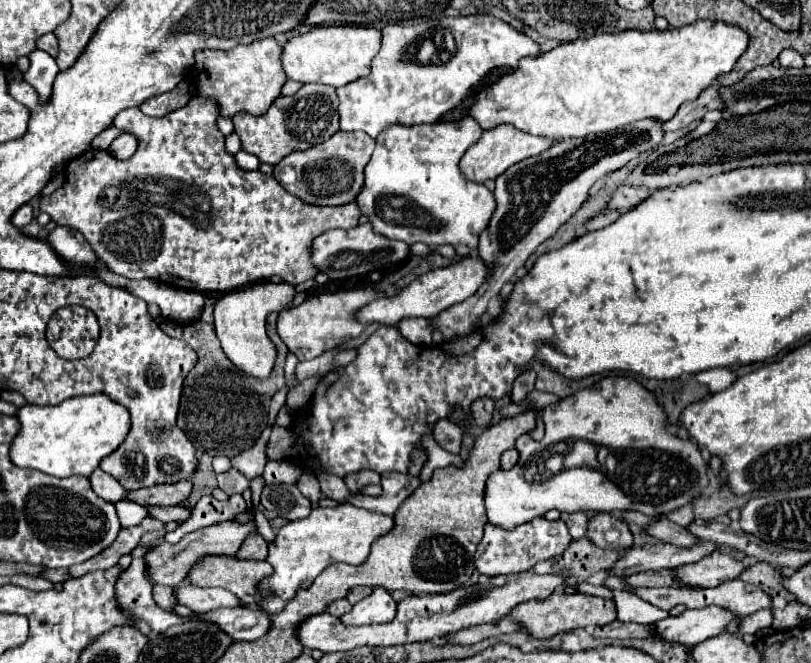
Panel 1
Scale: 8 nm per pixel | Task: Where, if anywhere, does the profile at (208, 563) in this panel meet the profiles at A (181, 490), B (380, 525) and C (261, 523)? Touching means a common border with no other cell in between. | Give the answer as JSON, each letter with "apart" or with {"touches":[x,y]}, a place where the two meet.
{"A":"apart","B":{"touches":[262,577]},"C":"apart"}

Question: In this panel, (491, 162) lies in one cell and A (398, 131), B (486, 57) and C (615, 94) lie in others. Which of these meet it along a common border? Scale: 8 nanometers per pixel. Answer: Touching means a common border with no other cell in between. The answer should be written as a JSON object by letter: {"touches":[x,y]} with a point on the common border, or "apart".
{"A":{"touches":[462,156]},"B":"apart","C":{"touches":[519,130]}}

